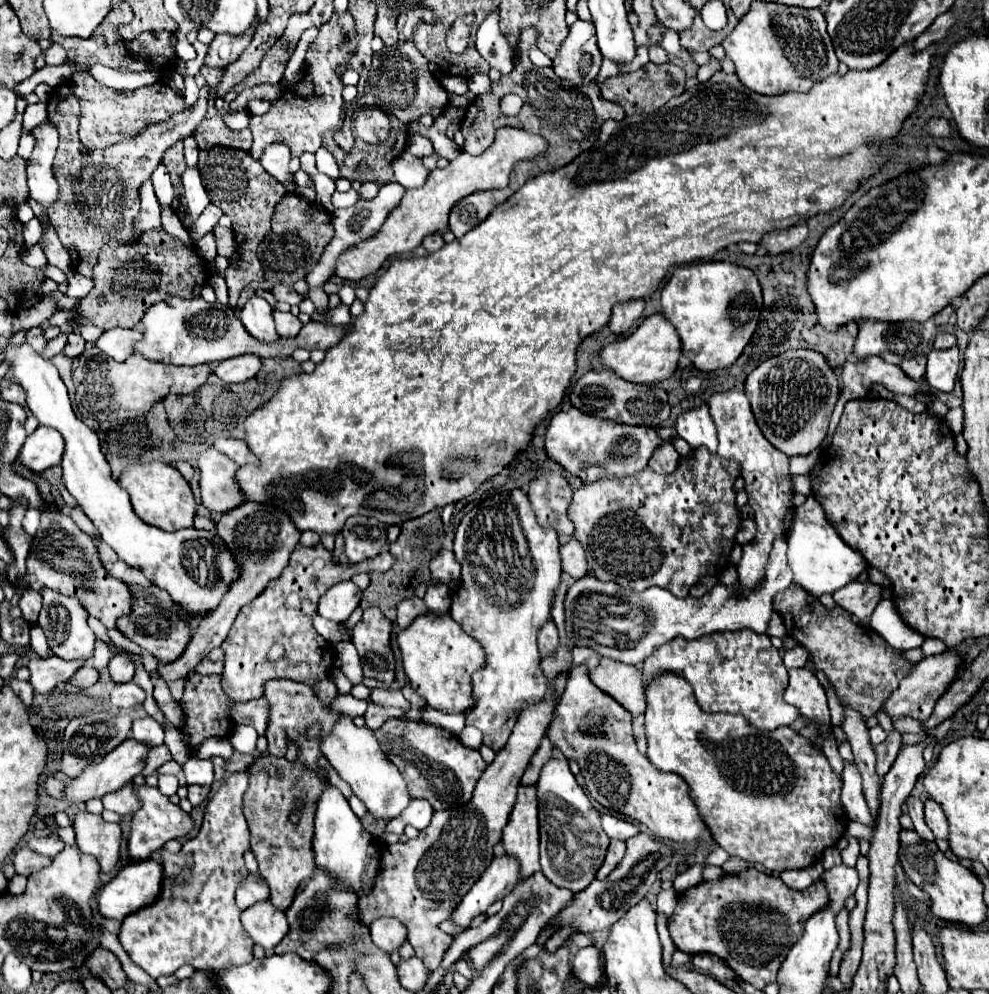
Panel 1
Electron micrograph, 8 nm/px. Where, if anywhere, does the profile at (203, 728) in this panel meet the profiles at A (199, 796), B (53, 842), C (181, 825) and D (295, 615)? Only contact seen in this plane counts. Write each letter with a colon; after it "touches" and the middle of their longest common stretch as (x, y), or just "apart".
A: apart
B: apart
C: apart
D: touches (223, 689)

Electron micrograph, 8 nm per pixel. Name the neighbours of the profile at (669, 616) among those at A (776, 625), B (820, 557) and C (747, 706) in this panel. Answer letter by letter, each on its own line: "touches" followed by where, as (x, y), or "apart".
A: touches (768, 622)
B: touches (787, 560)
C: touches (702, 636)

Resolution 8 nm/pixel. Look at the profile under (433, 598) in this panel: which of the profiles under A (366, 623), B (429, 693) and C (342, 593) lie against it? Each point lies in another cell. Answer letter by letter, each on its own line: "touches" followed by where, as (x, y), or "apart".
A: apart
B: touches (438, 613)
C: apart

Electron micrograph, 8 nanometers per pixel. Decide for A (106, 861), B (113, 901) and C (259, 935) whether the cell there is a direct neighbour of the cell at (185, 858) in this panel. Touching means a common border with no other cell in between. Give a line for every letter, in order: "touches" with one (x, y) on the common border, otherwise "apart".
A: apart
B: touches (156, 897)
C: touches (245, 929)

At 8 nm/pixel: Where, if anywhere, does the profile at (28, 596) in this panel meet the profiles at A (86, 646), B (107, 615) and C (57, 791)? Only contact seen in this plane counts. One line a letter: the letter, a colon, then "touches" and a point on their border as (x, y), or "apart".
A: touches (41, 606)
B: touches (31, 587)
C: apart

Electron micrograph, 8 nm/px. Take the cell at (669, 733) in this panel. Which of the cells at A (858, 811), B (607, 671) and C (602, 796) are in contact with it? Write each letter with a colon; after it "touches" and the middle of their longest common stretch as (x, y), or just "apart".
A: touches (841, 800)
B: touches (645, 697)
C: touches (688, 794)

